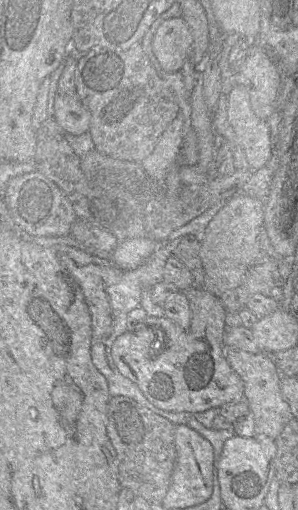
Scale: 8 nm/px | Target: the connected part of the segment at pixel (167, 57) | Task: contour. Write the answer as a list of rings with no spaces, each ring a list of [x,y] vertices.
[[[182,17],[164,20],[157,28],[152,51],[162,67],[169,72],[180,71],[193,44],[191,31]]]

